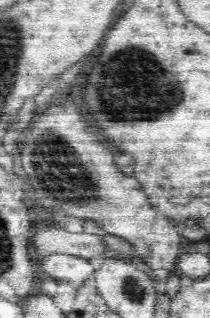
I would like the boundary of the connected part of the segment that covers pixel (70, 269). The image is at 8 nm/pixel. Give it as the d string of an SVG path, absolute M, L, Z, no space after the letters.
M51 254L40 257L40 266L45 273L59 281L77 281L81 283L98 266L94 259L83 259L74 255Z

